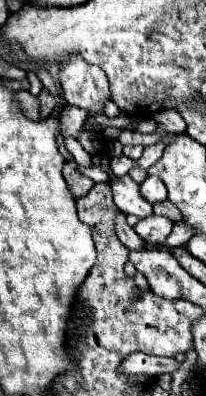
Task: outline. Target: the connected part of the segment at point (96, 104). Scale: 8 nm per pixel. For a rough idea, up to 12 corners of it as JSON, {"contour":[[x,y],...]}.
{"contour":[[79,55],[61,65],[67,105],[101,113],[109,99],[103,69]]}

